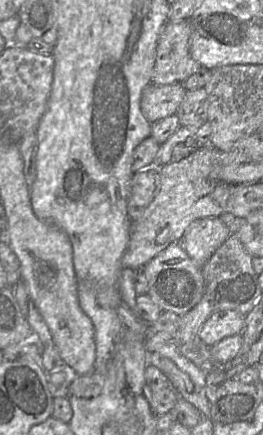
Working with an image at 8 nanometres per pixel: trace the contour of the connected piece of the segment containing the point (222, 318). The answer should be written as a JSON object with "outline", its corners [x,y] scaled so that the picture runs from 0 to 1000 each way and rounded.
{"outline":[[[863,710],[810,717],[760,756],[760,777],[802,798],[840,779],[916,770],[932,749],[932,726],[916,720]]]}

